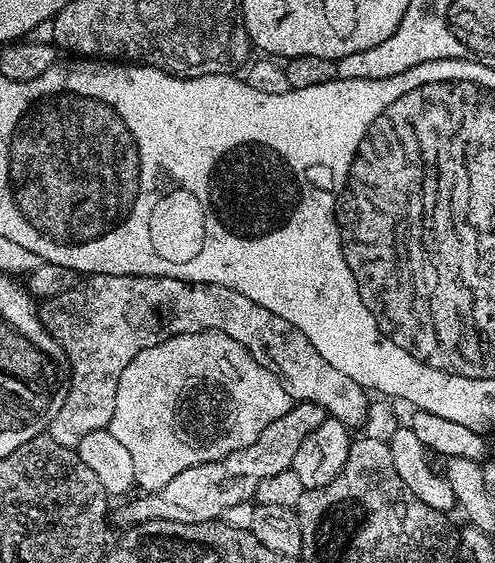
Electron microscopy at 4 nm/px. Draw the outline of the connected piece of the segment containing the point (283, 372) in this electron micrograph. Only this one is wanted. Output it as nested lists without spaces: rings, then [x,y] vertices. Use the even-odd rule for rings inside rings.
[[[93,273],[69,291],[46,298],[38,310],[44,327],[59,340],[71,365],[67,398],[61,403],[61,411],[57,411],[49,430],[49,436],[57,439],[61,447],[75,449],[85,435],[108,428],[113,419],[113,406],[117,403],[121,371],[125,371],[145,347],[157,347],[157,343],[165,339],[186,333],[214,331],[237,339],[261,367],[279,376],[279,385],[285,387],[292,402],[317,403],[328,417],[337,419],[342,425],[362,426],[369,416],[368,390],[349,379],[349,375],[337,371],[337,367],[325,363],[317,347],[313,347],[301,331],[291,329],[289,333],[288,326],[275,317],[273,311],[244,303],[230,292],[217,292],[213,283]],[[286,333],[291,336],[291,341],[287,341]]]

